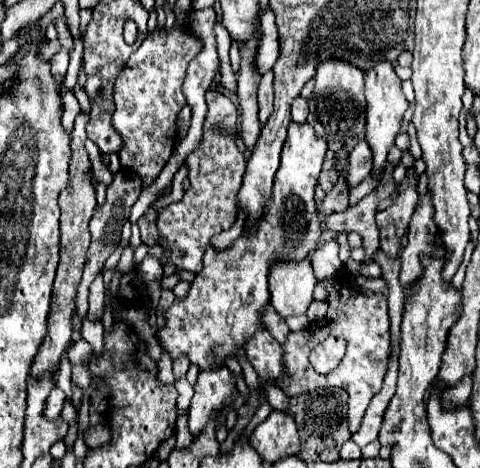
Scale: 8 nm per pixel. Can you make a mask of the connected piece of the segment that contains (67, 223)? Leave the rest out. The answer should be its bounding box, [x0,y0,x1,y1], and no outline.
[31,113,97,379]

